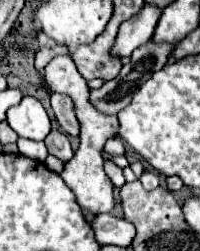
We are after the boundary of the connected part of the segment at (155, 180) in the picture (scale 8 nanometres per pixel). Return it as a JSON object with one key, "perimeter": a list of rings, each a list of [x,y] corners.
{"perimeter":[[[149,169],[149,171],[145,171],[145,173],[141,175],[141,179],[139,179],[139,181],[143,183],[145,191],[153,191],[153,189],[157,189],[157,187],[159,187],[159,173],[157,173],[157,171],[153,171],[153,169]]]}

